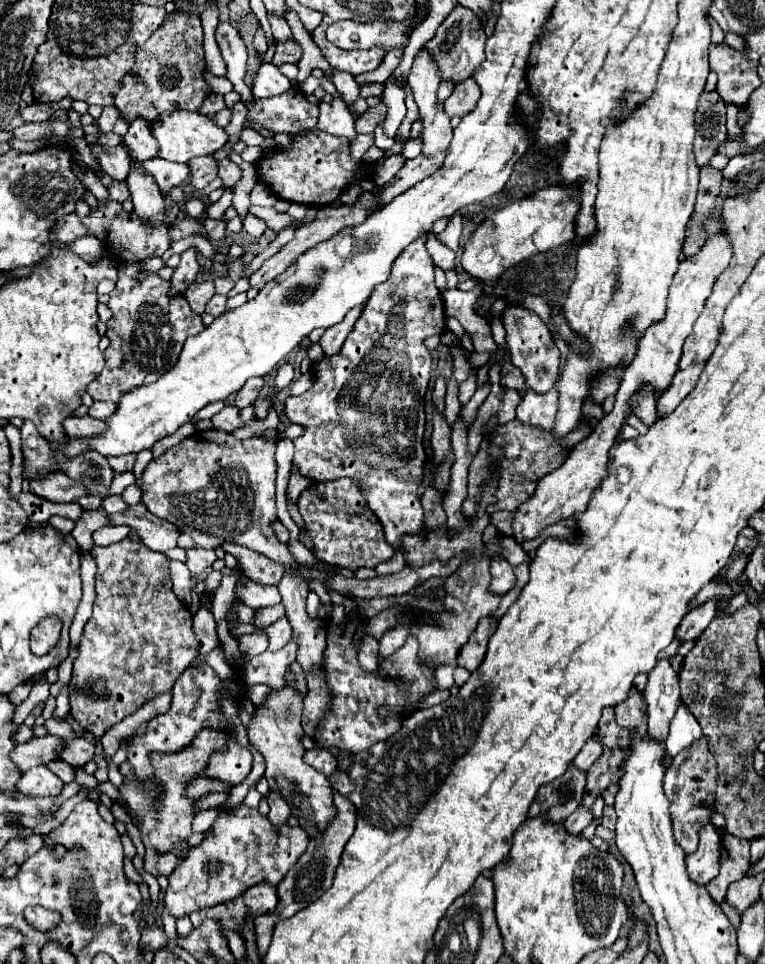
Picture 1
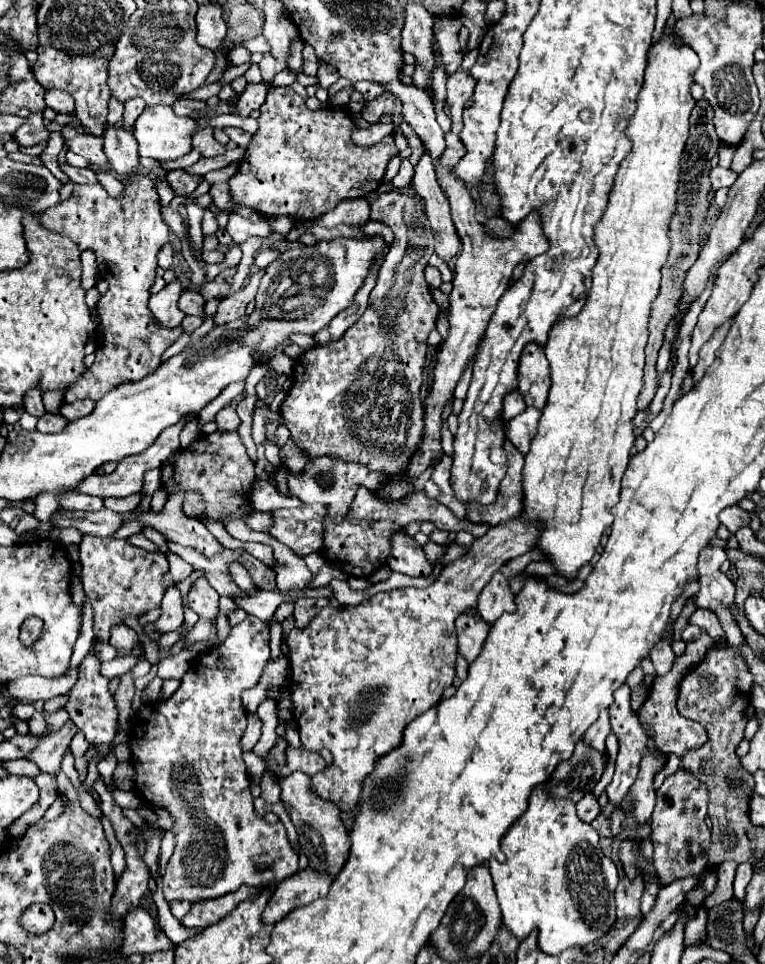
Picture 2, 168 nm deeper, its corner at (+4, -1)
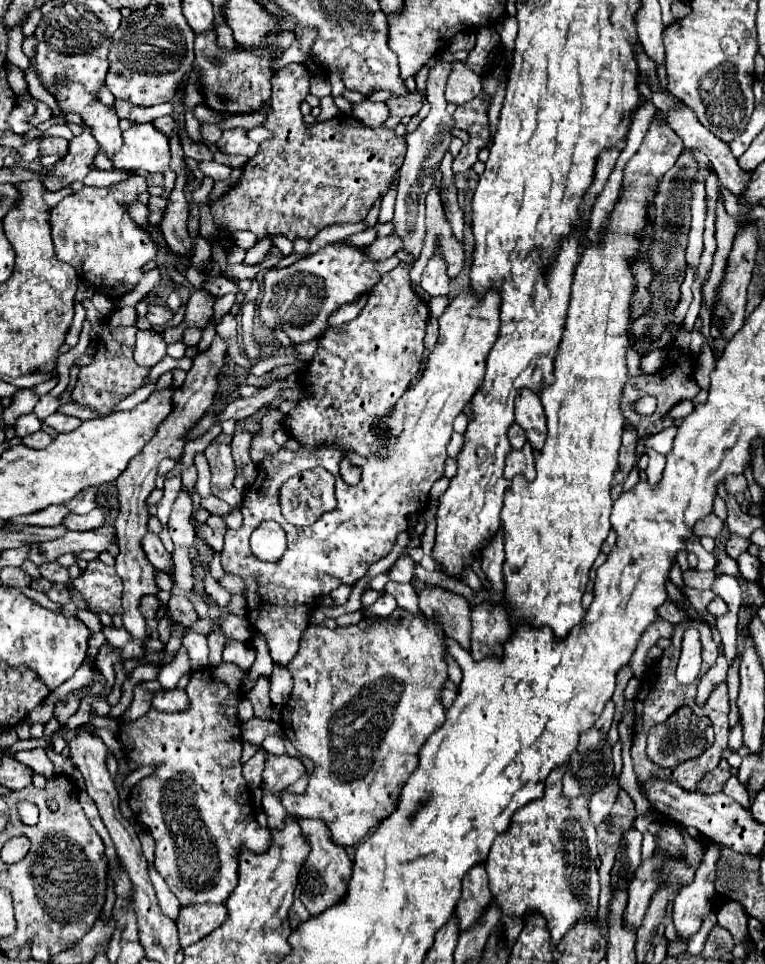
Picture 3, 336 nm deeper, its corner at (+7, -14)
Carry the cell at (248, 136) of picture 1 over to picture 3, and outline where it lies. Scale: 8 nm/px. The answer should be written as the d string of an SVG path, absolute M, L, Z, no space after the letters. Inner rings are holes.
M204 124L204 126L200 126L200 134L202 134L202 138L206 142L214 144L222 136L222 130L218 126L214 126L214 124Z

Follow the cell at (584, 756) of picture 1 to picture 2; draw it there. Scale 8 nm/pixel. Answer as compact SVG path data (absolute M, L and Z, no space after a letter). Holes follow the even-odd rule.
M601 711L599 719L587 729L587 733L583 735L585 743L589 743L589 747L593 747L595 751L605 751L605 739L611 733L611 725L609 725L609 711Z

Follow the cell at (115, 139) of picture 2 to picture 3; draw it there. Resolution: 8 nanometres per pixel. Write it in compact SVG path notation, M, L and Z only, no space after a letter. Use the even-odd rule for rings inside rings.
M80 84L62 86L56 92L56 100L62 106L62 112L80 114L90 128L94 128L94 138L100 148L106 150L106 156L112 158L122 148L122 132L118 128L118 116L114 108L104 106L98 98L88 96L88 92Z

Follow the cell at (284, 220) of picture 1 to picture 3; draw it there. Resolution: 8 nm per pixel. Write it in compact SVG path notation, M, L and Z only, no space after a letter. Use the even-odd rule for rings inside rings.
M386 236L386 238L376 238L370 246L364 248L364 254L374 260L374 262L380 262L380 260L386 260L390 256L396 254L396 250L402 248L402 242L396 238L396 236Z

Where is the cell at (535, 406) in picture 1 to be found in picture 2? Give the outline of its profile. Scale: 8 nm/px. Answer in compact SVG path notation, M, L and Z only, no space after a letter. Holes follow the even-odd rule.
M527 407L521 415L513 417L513 419L507 423L507 439L509 439L509 441L513 443L513 447L515 447L519 453L523 453L523 455L529 451L531 439L533 439L533 435L537 433L539 417L541 417L541 411L533 409L533 407Z

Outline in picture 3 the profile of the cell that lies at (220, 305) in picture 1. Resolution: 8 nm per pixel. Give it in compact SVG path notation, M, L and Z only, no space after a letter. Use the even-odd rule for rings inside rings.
M150 306L146 318L148 318L150 324L154 324L154 326L166 326L166 324L174 318L174 312L170 312L168 306Z

